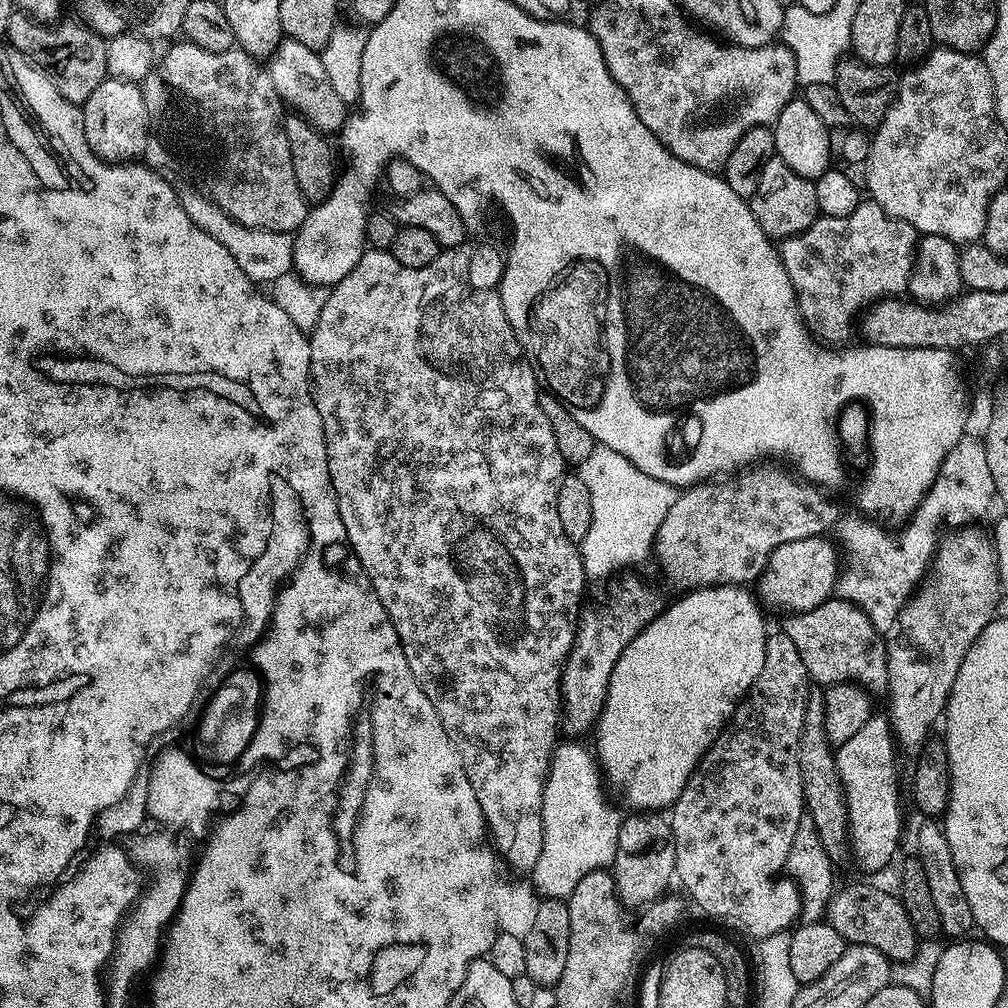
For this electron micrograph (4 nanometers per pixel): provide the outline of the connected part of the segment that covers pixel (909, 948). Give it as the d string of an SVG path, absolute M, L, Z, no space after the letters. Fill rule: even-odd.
M872 884L841 887L828 904L826 920L838 934L842 934L845 942L874 946L874 950L882 953L889 962L907 962L918 951L918 937L910 922L910 914L906 914L899 895L892 893L891 896L884 888L875 888Z

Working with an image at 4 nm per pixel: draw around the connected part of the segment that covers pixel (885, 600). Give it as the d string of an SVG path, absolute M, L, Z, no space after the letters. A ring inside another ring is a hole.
M979 439L959 440L954 450L946 454L932 484L897 536L887 532L884 529L887 527L879 519L864 514L860 514L857 520L843 521L844 542L852 561L849 564L847 561L846 569L838 578L839 599L858 605L880 633L891 633L897 627L900 611L915 591L916 582L933 563L945 531L943 528L959 530L975 525L996 499L994 478L990 478L990 465L986 463L983 443Z

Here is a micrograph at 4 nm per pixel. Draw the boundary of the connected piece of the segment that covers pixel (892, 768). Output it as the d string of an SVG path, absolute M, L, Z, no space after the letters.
M884 714L872 715L866 726L862 726L862 730L850 738L850 742L835 749L838 774L844 787L844 798L848 802L850 848L854 856L856 852L857 862L868 872L880 872L892 859L897 859L896 847L900 844L900 772L896 769L896 752L898 745L891 723Z

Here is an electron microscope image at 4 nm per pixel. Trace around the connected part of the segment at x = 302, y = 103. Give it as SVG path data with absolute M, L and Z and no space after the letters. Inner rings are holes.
M281 39L272 55L267 57L266 67L274 82L274 90L281 101L293 104L305 119L325 134L339 133L346 119L346 105L334 92L326 76L325 67L320 61L320 52L315 48L302 46L302 42ZM345 111L345 112L344 112Z

